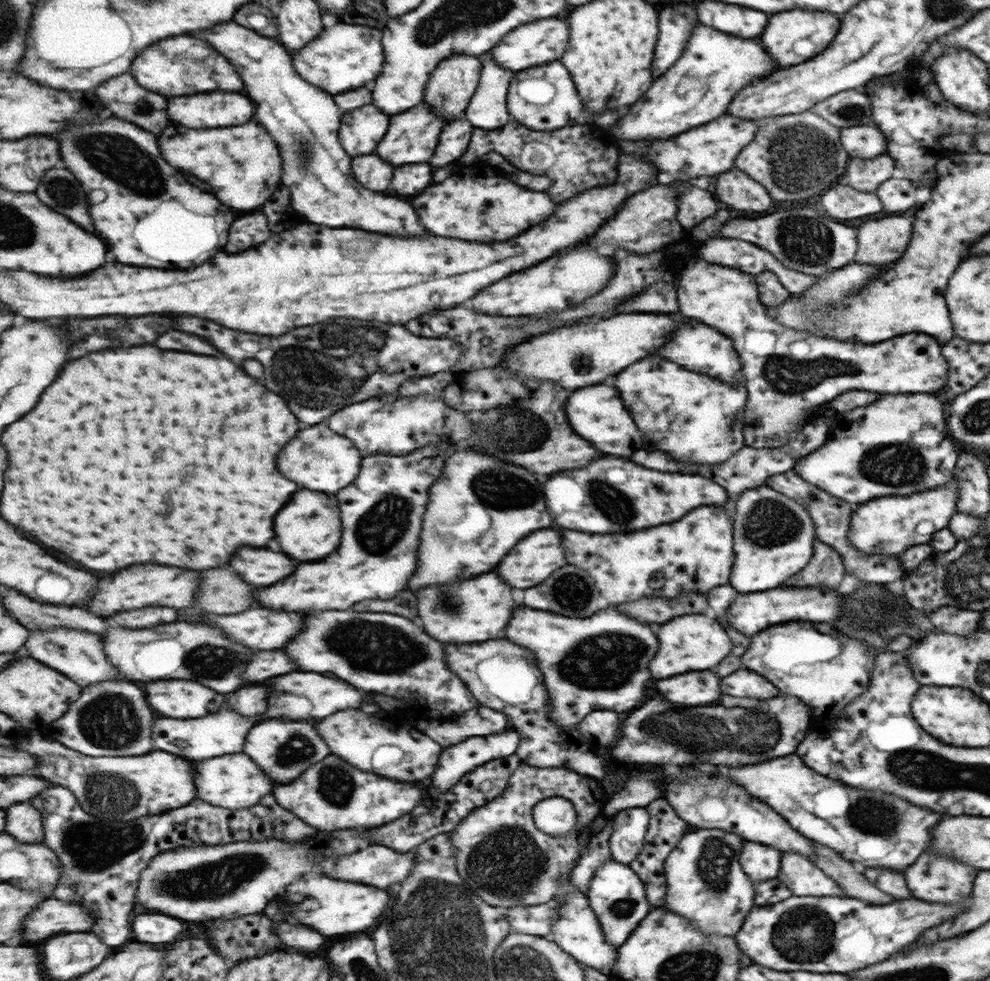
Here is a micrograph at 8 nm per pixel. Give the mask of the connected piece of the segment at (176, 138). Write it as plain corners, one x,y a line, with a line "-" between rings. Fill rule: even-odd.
243,124
235,128
207,128
207,130
191,130
181,126
171,126
163,136
159,136
159,144
163,144
163,156
171,160
171,164
179,166
179,170
199,176
209,182
219,198
231,206
231,202
239,206
239,210
261,208
273,192
281,186
281,156
273,136
259,124

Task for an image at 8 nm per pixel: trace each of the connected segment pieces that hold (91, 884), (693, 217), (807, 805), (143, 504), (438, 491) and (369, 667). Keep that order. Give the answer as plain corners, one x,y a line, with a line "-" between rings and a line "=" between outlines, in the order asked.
53,785
47,788
43,794
33,798
29,804
35,804
44,817
46,829
46,839
44,843
52,848
61,859
63,874
61,882
57,886
55,898
59,900
71,900
71,902
81,902
87,904
91,912
99,912
99,920
91,928
90,932
103,936
107,944
113,948
121,948
133,938
133,921
129,920
133,908
135,908
135,898
139,890
142,872
150,865
151,860
155,859
162,852
177,850
183,846
195,846
195,844
231,844
239,840
265,840
271,836
279,836
281,840
305,840
317,834
313,826
301,820
294,812
279,806
277,798
271,794
263,804
255,808
243,808
243,810
227,810
219,806
211,806
209,802
203,800
193,800
187,804
187,808
178,808
167,811
160,815
149,815
131,820
111,820
103,821
97,816
87,812
78,803
78,797
71,792
70,788
61,785
=
691,186
677,198
676,218
679,218
679,225
682,228
689,229
713,214
717,210
715,206
717,204
707,190
=
797,756
766,762
729,768
723,776
745,788
749,796
757,796
757,800
769,804
793,830
831,848
841,859
860,868
905,870
925,850
931,828
941,818
935,812
911,806
909,800
886,792
846,787
809,770
=
157,346
139,348
117,348
107,352
97,352
95,356
83,356
71,362
53,388
47,388
39,408
23,416
23,420
11,424
3,434
3,444
11,452
11,468
7,470
7,488
3,492
1,516
25,528
43,544
71,556
75,562
91,570
117,572
133,564
165,564
189,570
207,570
227,564
229,558
243,546
267,546
275,538
273,518
299,490
299,484
285,478
277,470
275,454
299,432
299,420
281,396
275,396
269,388
255,382
243,368
217,356
203,356
191,352
161,350
=
473,450
451,456
443,474
429,488
429,506
418,548
420,563
414,572
417,576
411,578
407,590
417,592
491,572
523,536
551,526
543,494
535,474
525,468
=
355,609
313,614
311,620
307,620
307,628
299,632
299,640
287,646
287,654
299,664
299,670
303,672
331,672
365,692
377,692
395,698
411,698
415,704
429,708
433,718
451,718
480,705
471,689
467,688
466,681
449,670
449,660
446,660
445,656
446,645
431,637
424,625
413,625
411,620
399,614
383,610
357,612

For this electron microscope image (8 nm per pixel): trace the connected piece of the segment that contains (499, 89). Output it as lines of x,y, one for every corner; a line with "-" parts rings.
490,52
483,53
480,58
483,62
482,79
464,114
476,128
503,128
513,118
508,111
508,92
516,73
499,66

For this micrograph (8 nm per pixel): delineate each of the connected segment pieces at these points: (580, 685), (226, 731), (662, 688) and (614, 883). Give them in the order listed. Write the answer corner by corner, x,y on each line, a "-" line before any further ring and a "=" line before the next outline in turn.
519,606
515,608
515,620
511,620
509,626
511,628
506,630
506,639
530,649
537,659
538,668
542,671
549,691
549,717
559,728
574,728
575,724
594,711
625,713
625,710
633,710
643,702
647,692
645,684
649,682
647,662
657,650
657,638
649,624
643,624
642,621
635,620
634,617
627,616
612,606
598,610
587,618
567,618
553,612
541,612
527,606
=
217,712
207,718
197,718
197,720
173,720
173,718
159,718
153,726
153,740
155,740
155,750
165,750
165,752
175,752
177,756
187,756
189,760
205,760
205,758
215,758
223,754
237,754
243,752
245,740
249,730
265,716
255,718
245,718
239,716
237,712
=
687,672
687,676
671,676
671,680
657,680
659,696
675,706
705,706
719,698
719,680
713,672
=
605,859
605,862
596,866
584,895
598,917
598,924
601,924
602,932
605,933
605,941
614,946
623,944
651,909
651,904
646,900
643,880
630,865
613,859

